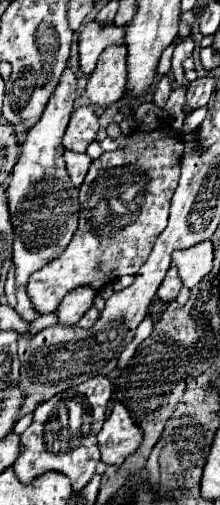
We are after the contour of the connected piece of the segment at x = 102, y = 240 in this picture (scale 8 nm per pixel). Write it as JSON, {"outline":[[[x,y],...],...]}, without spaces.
{"outline":[[[162,122],[150,132],[134,130],[128,136],[128,146],[104,152],[92,162],[80,186],[78,230],[56,260],[30,276],[28,296],[40,314],[56,310],[62,298],[82,284],[100,290],[118,276],[140,270],[156,236],[168,224],[168,206],[180,178],[182,152],[180,134]]]}

